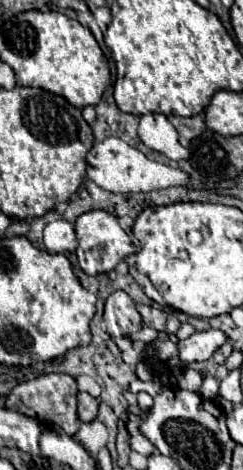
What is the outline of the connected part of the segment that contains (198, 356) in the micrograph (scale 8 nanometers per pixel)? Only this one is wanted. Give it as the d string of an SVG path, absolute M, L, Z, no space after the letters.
M209 328L205 332L195 332L193 336L179 340L177 350L179 350L179 360L183 364L193 364L193 362L205 362L213 356L213 352L227 342L227 336L221 330Z

